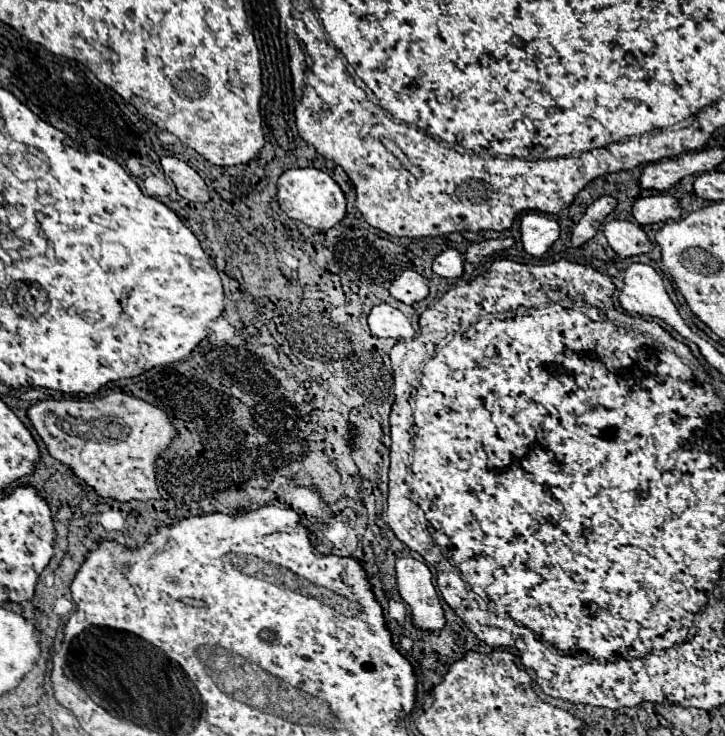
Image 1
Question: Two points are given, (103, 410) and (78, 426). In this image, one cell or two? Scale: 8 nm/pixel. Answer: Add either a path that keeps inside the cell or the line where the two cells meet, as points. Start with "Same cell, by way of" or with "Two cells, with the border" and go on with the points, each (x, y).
Same cell, by way of (103, 419)

